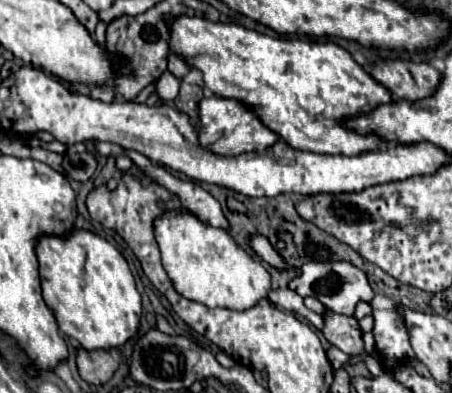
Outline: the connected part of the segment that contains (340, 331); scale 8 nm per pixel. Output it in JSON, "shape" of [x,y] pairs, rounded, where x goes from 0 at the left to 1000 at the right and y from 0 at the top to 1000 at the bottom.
{"shape":[[[723,789],[715,799],[715,814],[719,814],[715,850],[737,880],[746,880],[750,891],[759,891],[772,906],[803,896],[799,835],[794,835],[785,809],[754,804],[754,799],[741,799],[741,794]]]}

